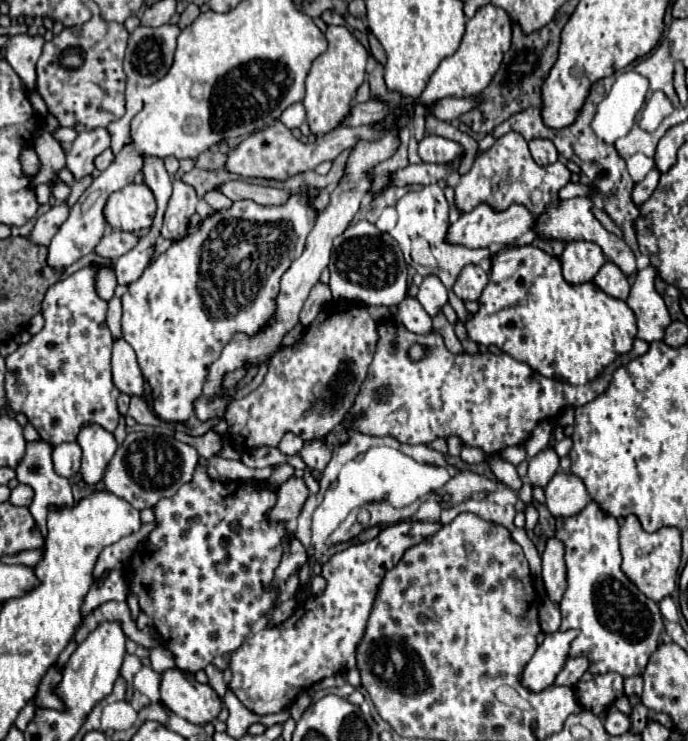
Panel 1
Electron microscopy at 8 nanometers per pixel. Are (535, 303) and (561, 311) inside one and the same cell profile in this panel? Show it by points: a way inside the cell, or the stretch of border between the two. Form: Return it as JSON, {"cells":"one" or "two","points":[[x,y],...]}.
{"cells":"one","points":[[547,315]]}

